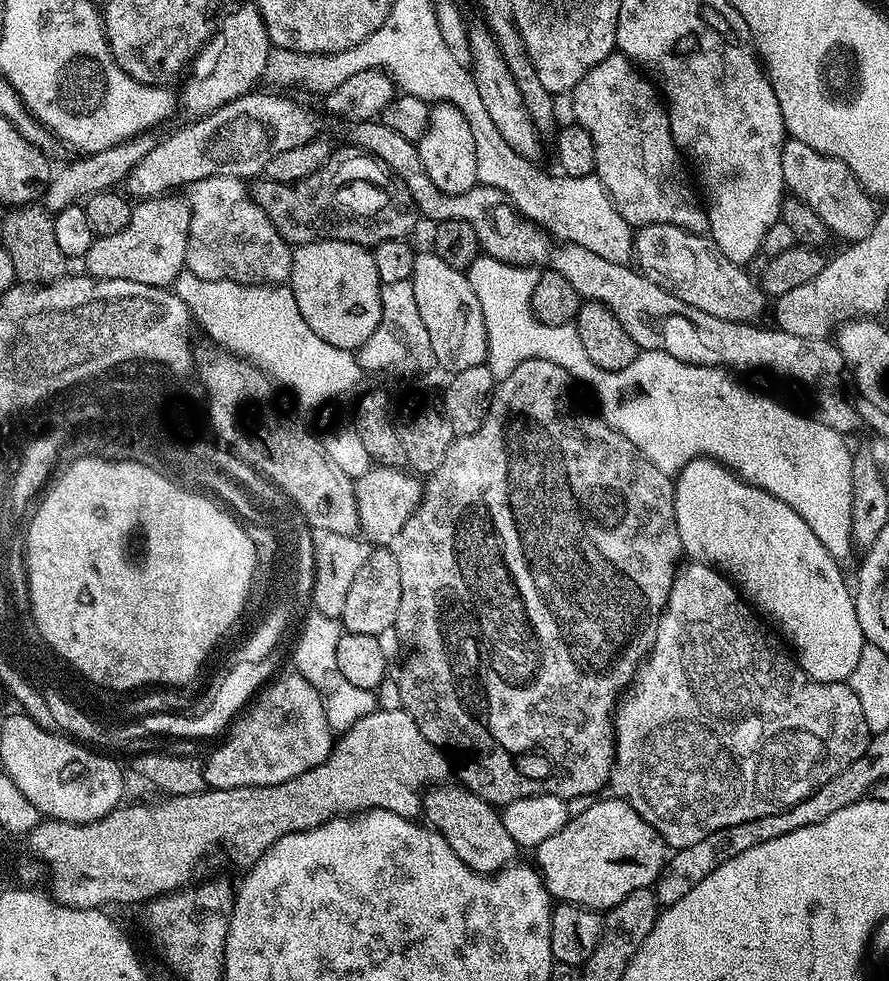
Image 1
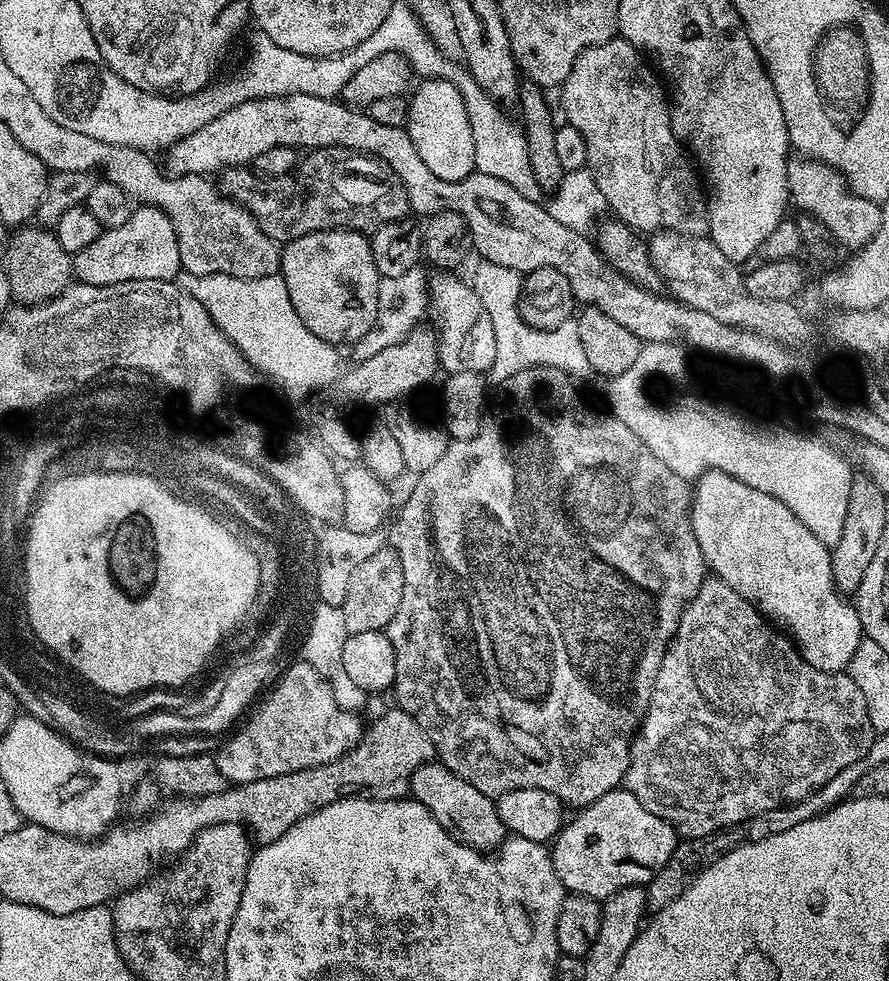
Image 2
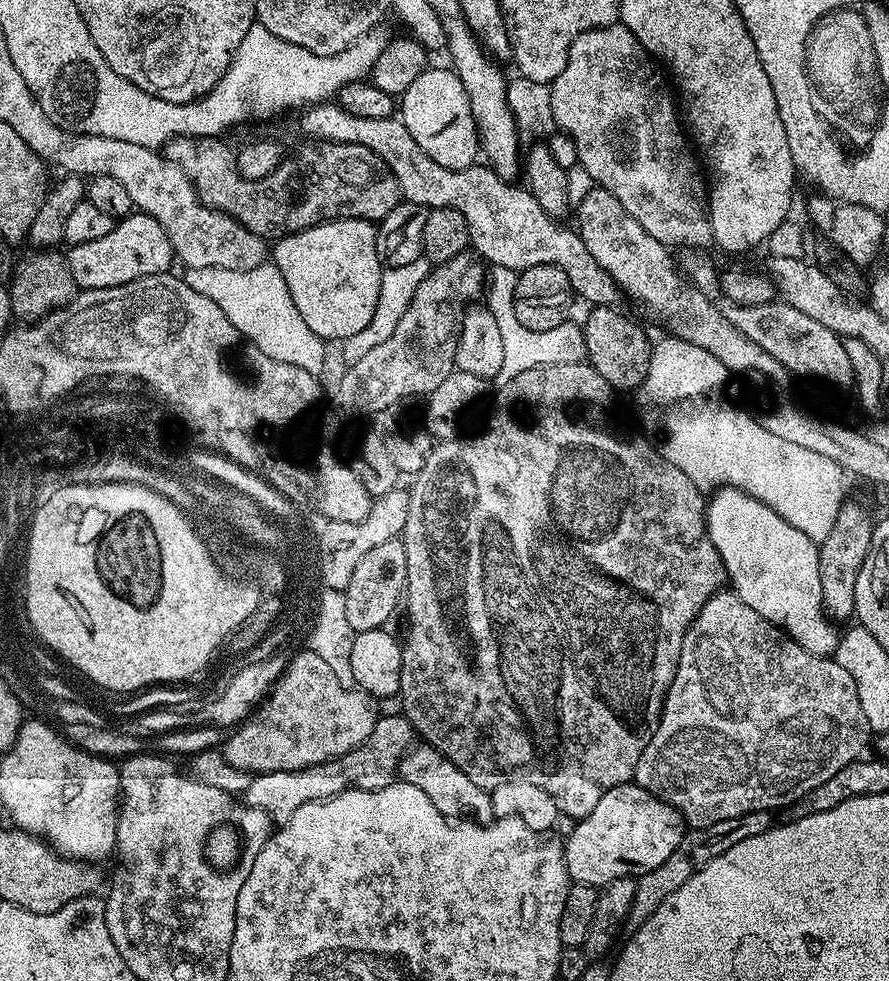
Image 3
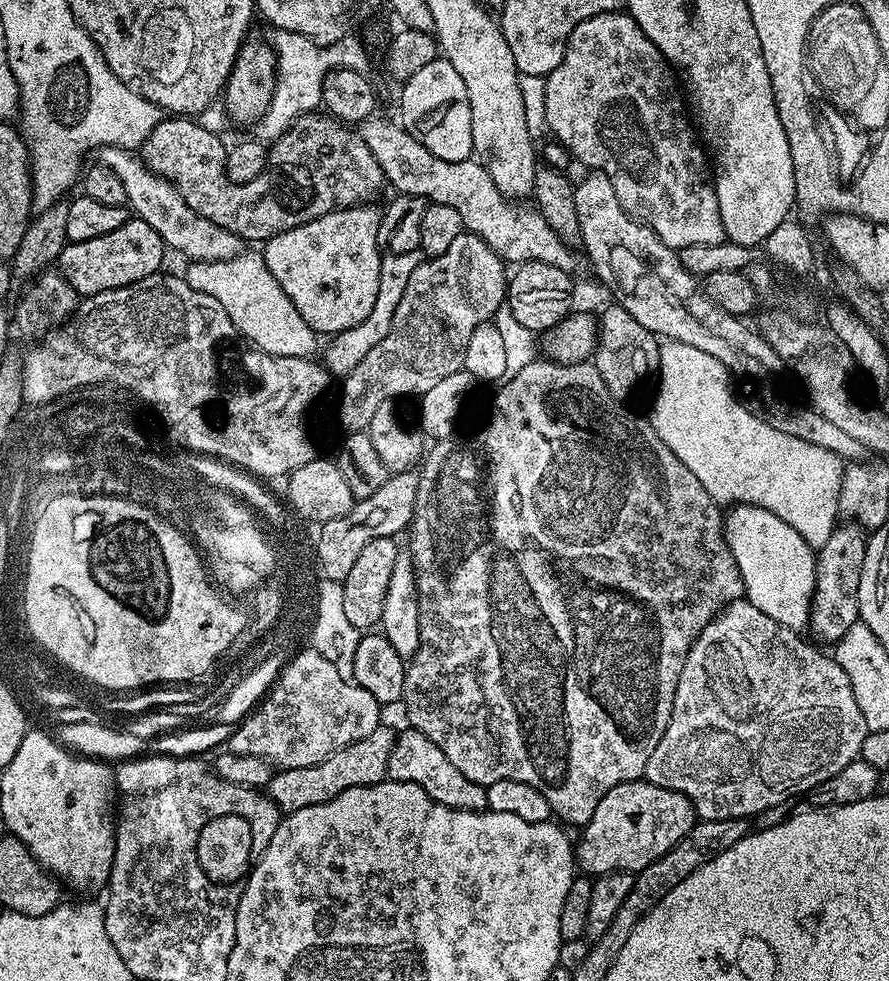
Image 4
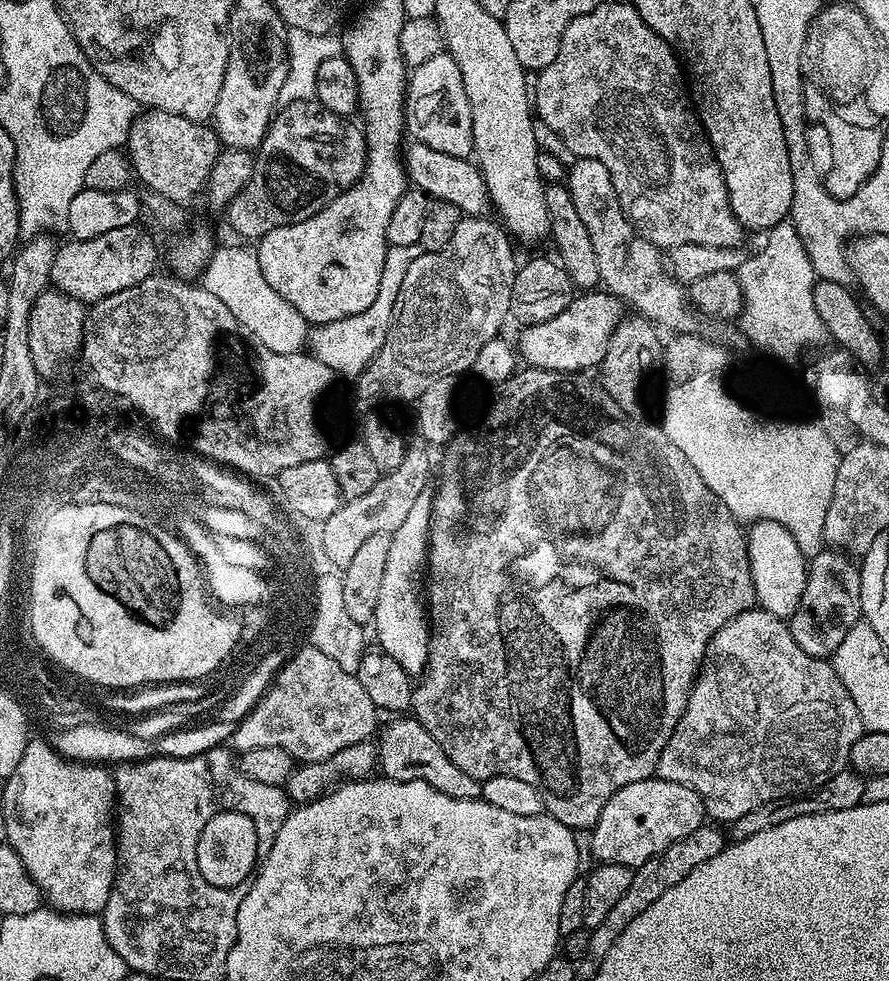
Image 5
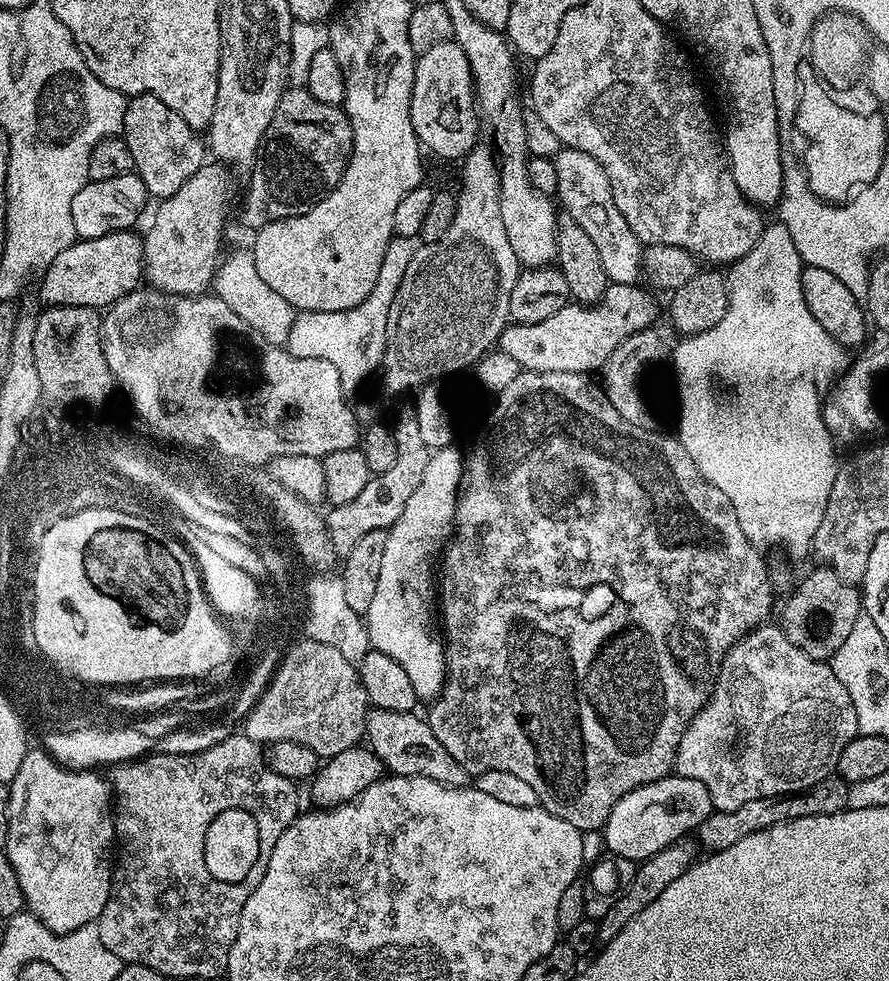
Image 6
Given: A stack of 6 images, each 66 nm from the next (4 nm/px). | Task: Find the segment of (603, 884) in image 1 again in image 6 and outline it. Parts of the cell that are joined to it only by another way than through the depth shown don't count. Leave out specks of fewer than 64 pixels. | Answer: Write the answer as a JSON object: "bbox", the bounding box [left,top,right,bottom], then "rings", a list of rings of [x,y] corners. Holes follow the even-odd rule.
{"bbox":[602,774,713,860],"rings":[[[675,774],[666,775],[661,780],[638,786],[630,790],[630,794],[618,798],[602,829],[605,849],[611,855],[627,860],[649,860],[658,854],[658,850],[695,833],[713,810],[710,790],[706,790],[702,782],[694,782],[694,778]]]}

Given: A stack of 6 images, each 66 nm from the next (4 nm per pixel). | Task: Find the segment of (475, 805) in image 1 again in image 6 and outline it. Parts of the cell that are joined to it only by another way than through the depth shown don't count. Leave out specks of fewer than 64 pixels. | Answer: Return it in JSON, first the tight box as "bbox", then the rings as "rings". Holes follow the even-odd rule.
{"bbox":[364,708,470,788],"rings":[[[372,708],[365,720],[364,735],[367,747],[372,749],[377,761],[394,776],[421,776],[430,778],[442,786],[467,788],[470,784],[468,772],[454,758],[450,758],[442,742],[434,738],[427,719],[416,712],[399,712]]]}

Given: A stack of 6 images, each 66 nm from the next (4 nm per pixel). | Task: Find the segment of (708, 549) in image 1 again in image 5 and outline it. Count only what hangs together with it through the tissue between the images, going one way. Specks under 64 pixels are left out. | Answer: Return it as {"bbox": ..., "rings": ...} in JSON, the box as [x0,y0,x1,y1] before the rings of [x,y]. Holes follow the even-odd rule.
{"bbox":[746,520,809,618],"rings":[[[758,520],[749,528],[752,529],[747,529],[746,532],[748,565],[752,571],[752,581],[754,582],[754,590],[756,591],[756,603],[765,612],[781,618],[790,618],[802,598],[802,590],[806,590],[809,561],[802,554],[802,550],[798,550],[798,542],[792,537],[790,530],[786,530],[786,526],[770,522],[769,520]]]}

